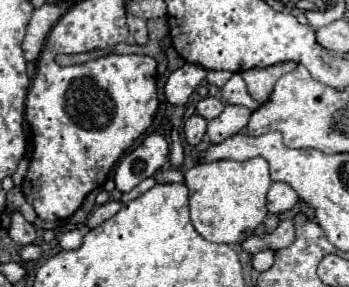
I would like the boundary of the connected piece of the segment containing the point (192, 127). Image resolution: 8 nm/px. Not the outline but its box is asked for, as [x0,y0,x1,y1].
[184,115,206,147]

